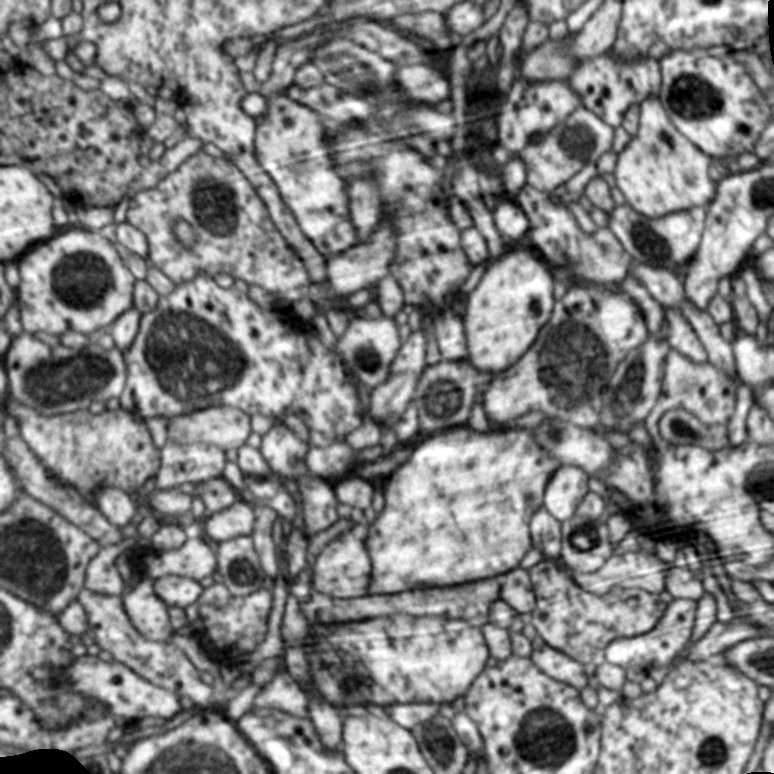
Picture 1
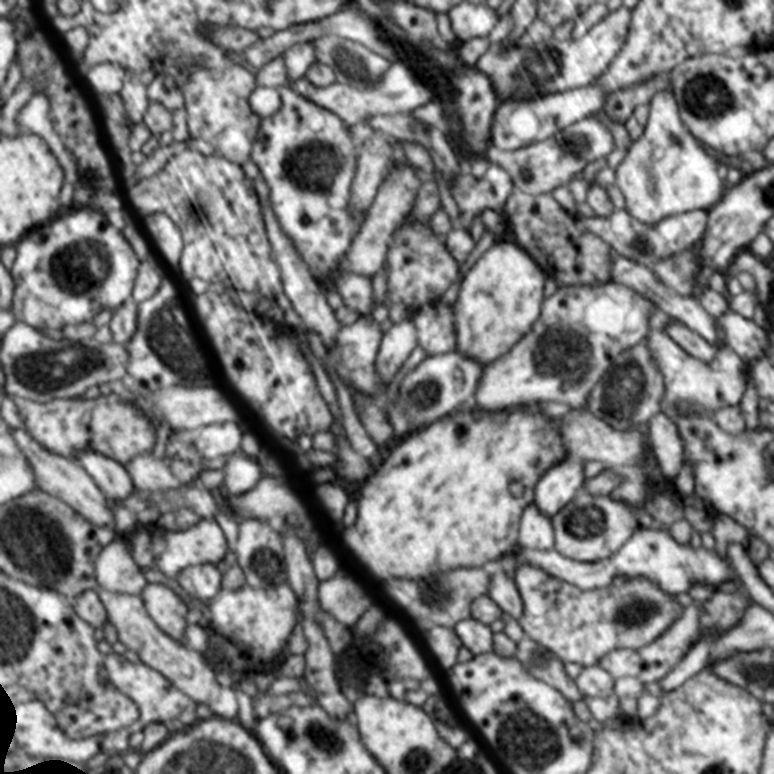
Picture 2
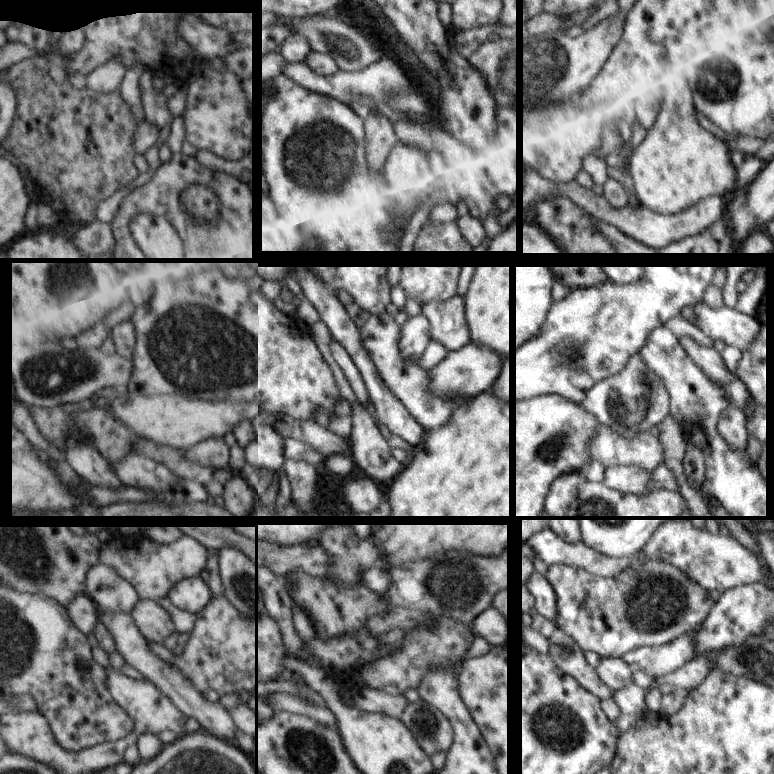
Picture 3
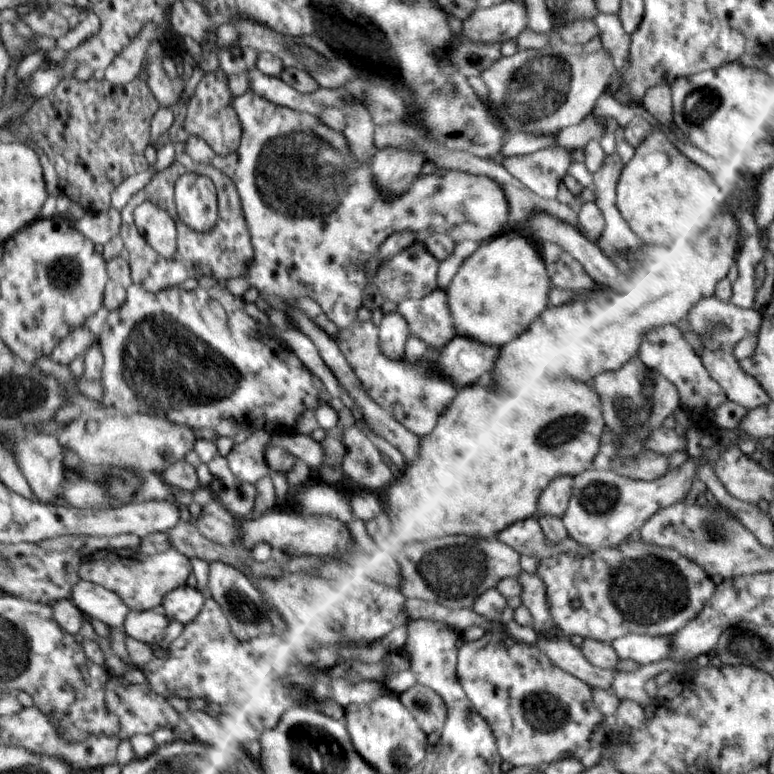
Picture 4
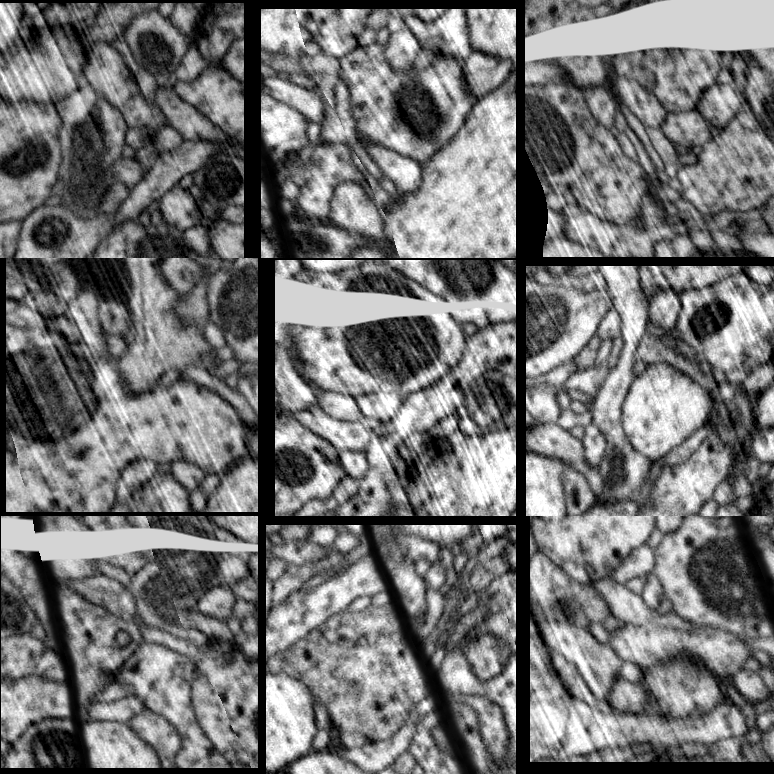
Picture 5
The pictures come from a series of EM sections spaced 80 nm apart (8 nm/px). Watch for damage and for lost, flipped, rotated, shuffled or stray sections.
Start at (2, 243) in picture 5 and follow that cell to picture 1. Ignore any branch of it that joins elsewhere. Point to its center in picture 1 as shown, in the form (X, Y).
(568, 487)

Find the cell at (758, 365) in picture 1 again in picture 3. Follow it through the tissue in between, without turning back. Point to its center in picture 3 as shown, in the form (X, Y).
(729, 326)

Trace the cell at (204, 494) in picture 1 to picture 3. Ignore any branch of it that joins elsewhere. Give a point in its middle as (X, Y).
(241, 499)

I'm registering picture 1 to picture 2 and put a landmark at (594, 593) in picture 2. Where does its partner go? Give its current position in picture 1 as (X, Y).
(594, 597)

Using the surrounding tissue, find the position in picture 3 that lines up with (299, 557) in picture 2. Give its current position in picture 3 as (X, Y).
(273, 576)

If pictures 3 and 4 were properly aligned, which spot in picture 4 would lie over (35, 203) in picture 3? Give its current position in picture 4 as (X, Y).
(59, 190)

